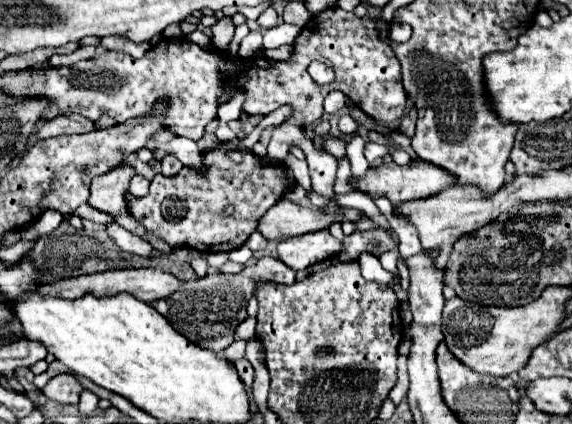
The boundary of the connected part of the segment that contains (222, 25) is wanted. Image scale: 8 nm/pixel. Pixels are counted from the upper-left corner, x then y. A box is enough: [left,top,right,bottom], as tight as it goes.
[212,18,234,50]

